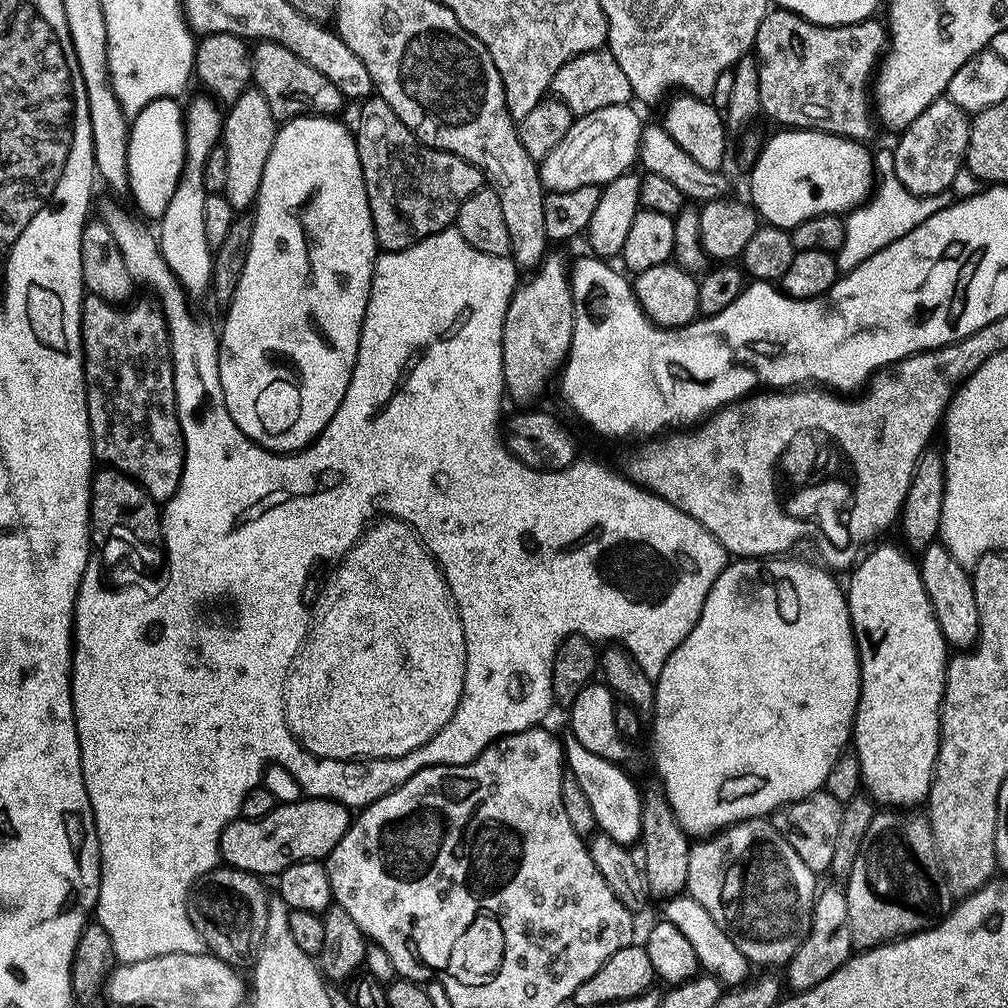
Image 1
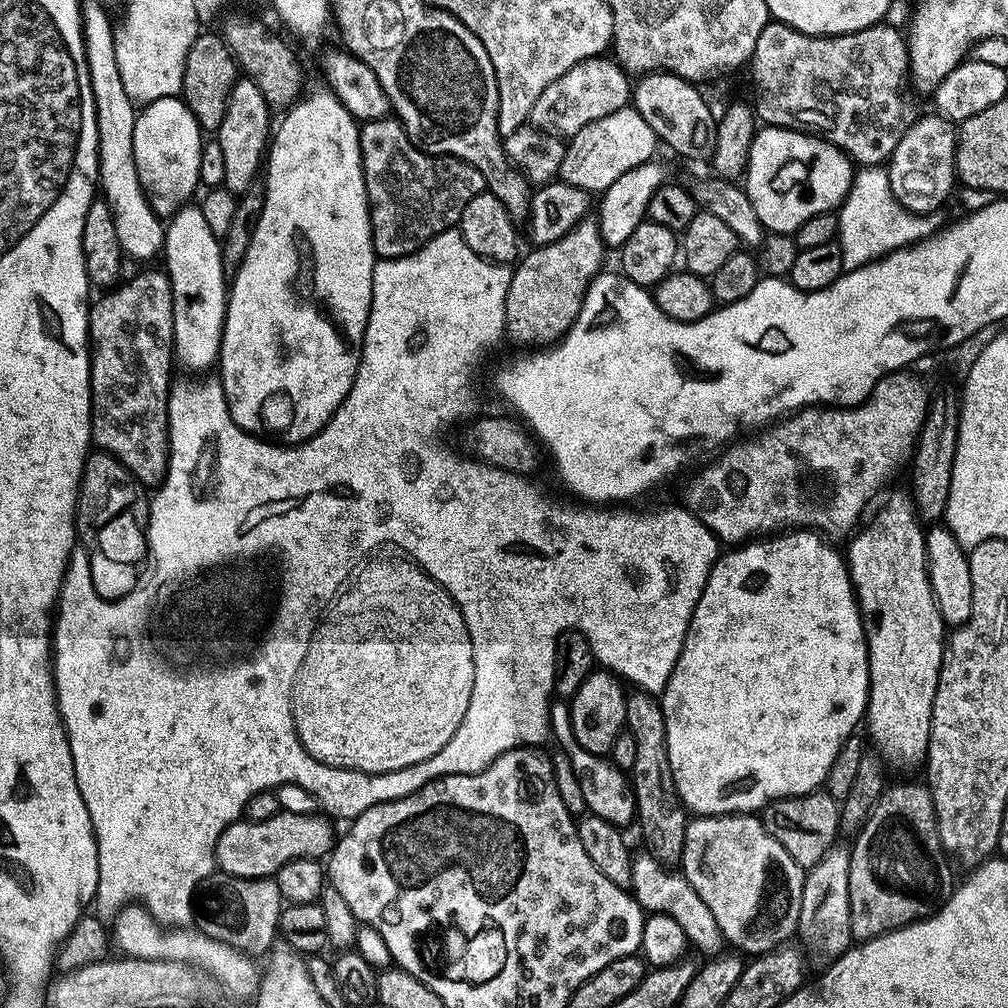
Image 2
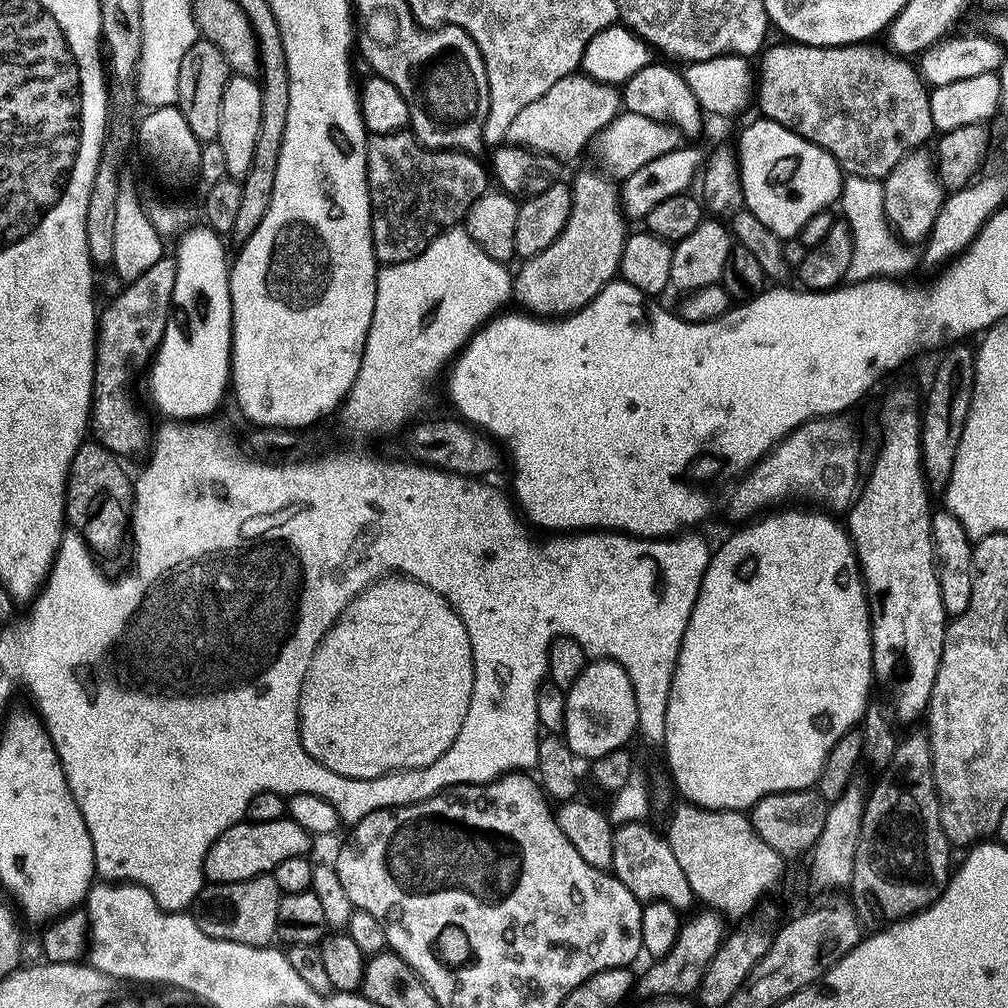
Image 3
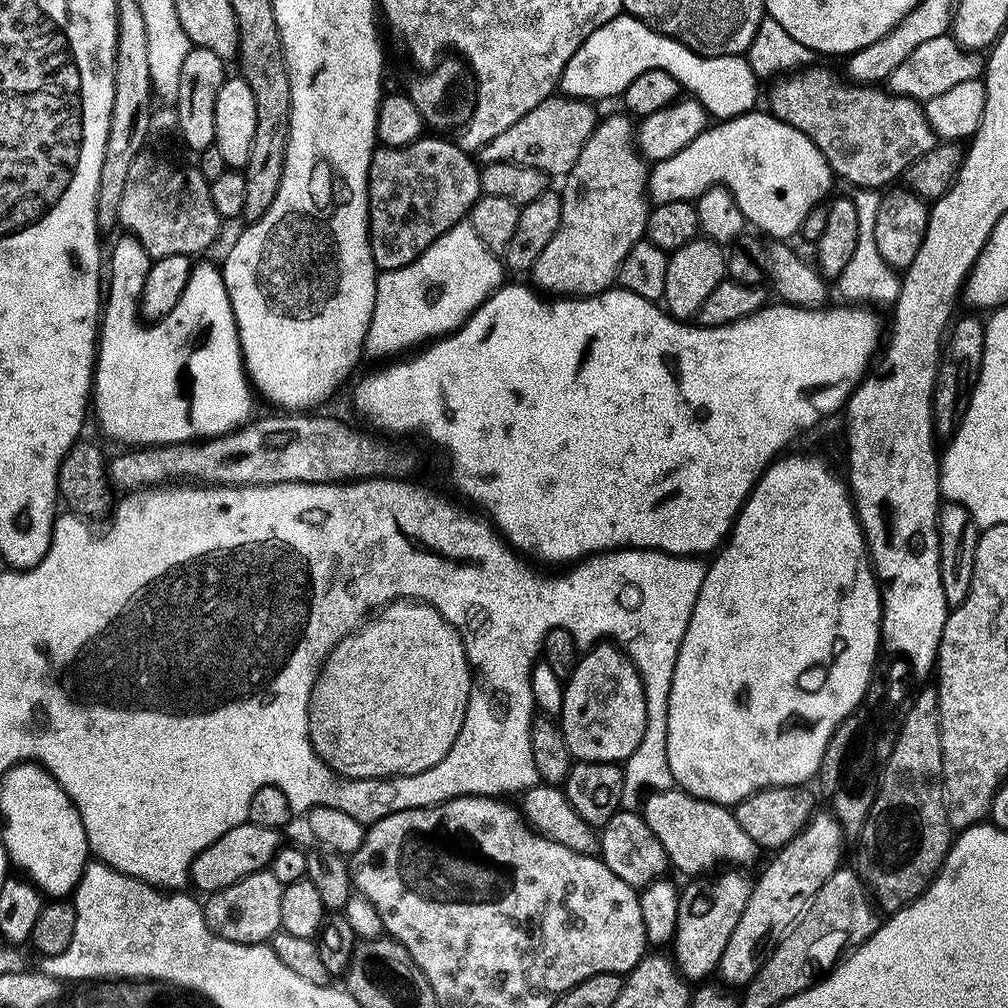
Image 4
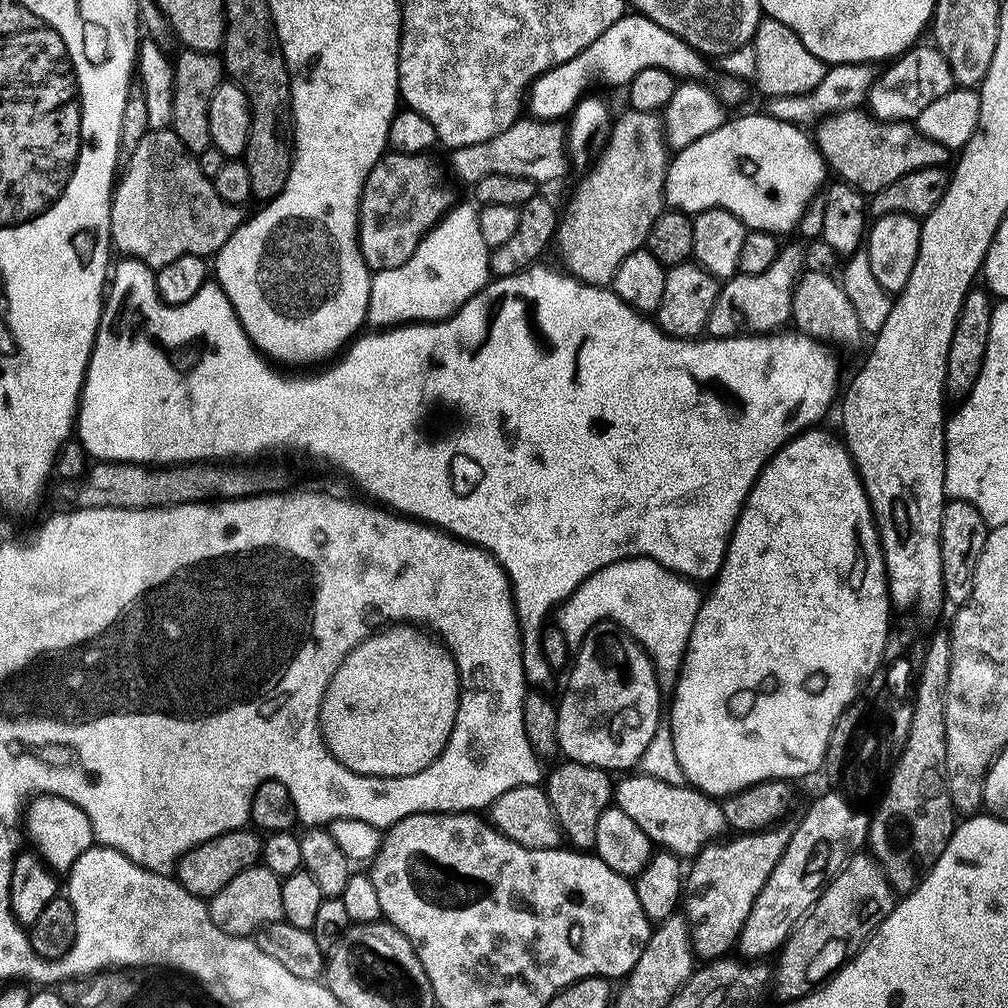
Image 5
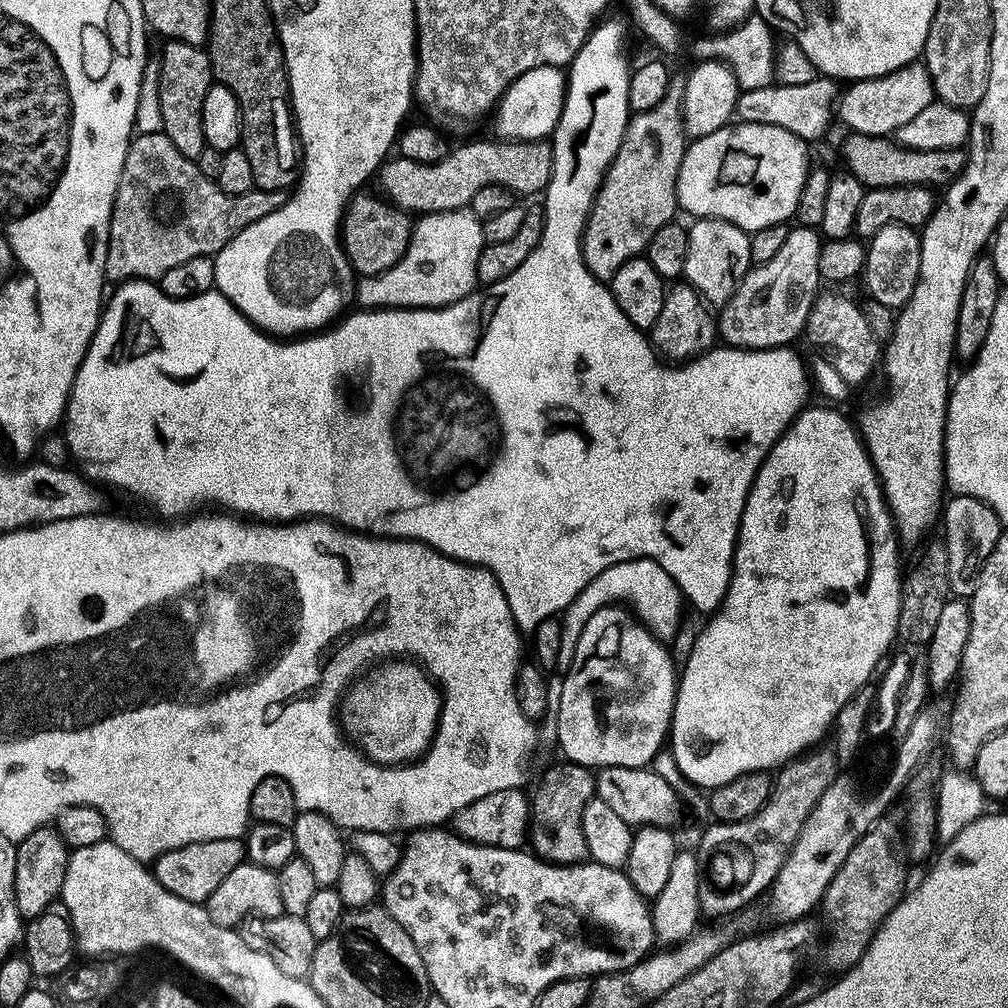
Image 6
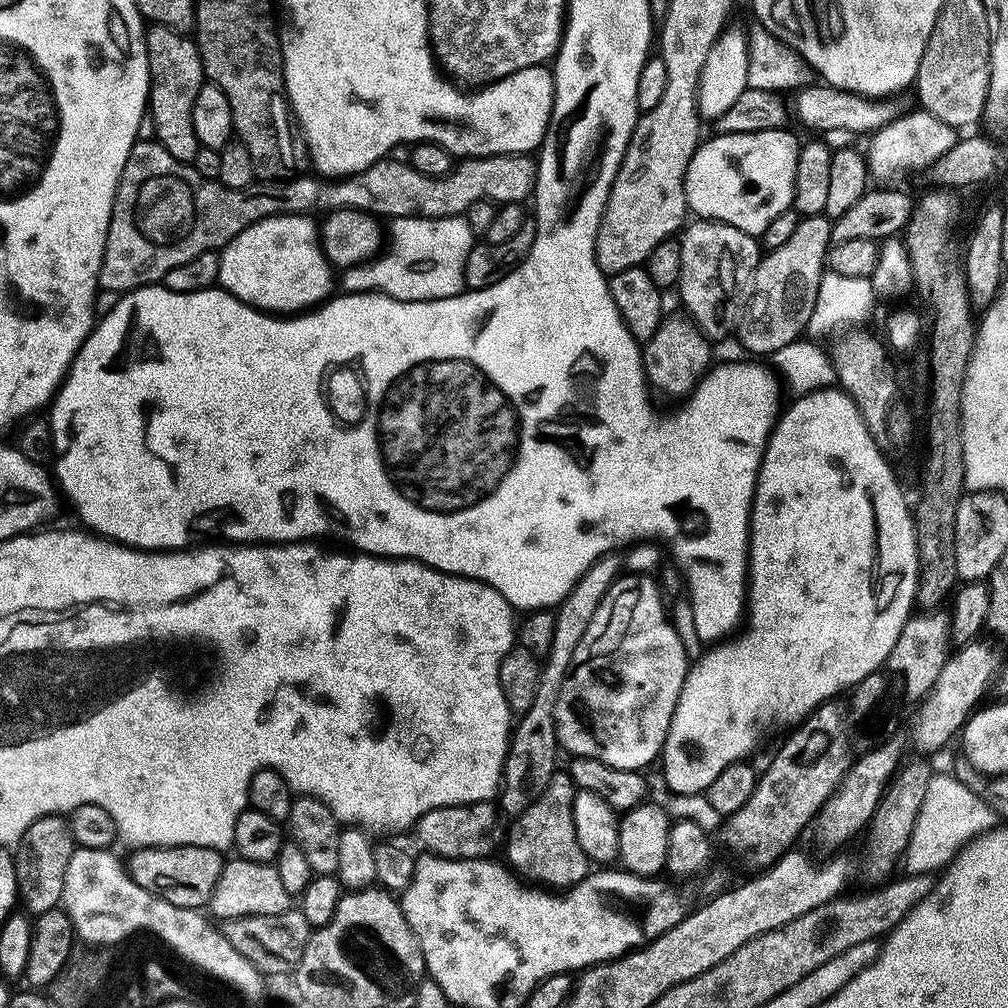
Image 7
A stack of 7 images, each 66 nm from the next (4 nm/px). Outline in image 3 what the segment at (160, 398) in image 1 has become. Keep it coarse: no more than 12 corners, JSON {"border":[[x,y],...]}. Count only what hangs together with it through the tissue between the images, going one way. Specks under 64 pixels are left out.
{"border":[[159,260],[103,309],[90,428],[116,456],[154,428],[132,375],[160,351],[178,282]]}

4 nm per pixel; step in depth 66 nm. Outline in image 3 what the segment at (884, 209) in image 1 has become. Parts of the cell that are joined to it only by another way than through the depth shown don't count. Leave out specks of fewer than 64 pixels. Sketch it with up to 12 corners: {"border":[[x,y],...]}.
{"border":[[848,176],[839,207],[848,284],[904,278],[918,264],[888,223],[879,180]]}

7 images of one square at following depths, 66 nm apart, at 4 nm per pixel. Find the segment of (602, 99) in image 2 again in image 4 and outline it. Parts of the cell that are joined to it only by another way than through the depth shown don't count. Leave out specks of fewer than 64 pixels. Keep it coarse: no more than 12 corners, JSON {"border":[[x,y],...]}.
{"border":[[571,98],[542,102],[480,149],[481,165],[549,178],[574,170],[598,115]]}

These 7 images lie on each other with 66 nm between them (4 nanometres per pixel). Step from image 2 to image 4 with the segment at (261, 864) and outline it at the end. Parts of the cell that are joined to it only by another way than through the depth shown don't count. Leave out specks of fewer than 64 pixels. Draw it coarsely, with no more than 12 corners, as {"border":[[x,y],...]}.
{"border":[[251,823],[193,862],[191,887],[213,894],[271,869],[279,831]]}

